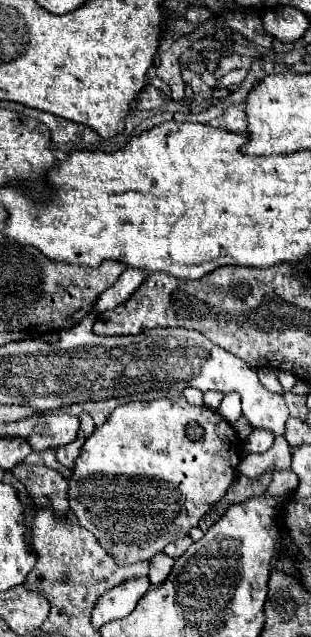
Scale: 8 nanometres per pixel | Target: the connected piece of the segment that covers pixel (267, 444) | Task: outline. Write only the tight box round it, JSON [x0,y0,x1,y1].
[244,429,274,453]

